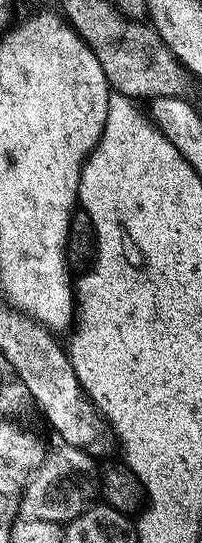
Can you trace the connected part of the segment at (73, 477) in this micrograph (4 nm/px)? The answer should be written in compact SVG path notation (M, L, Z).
M68 445L58 446L58 451L44 460L40 469L32 472L25 492L21 495L20 514L35 521L55 521L62 525L79 517L88 507L94 506L99 495L99 467L88 450Z

